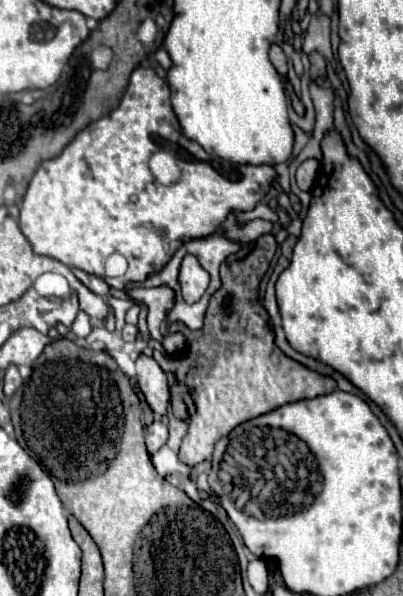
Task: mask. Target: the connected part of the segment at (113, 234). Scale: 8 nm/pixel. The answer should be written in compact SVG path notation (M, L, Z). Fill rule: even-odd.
M139 66L139 68L133 70L133 74L131 74L131 78L129 78L129 86L127 86L127 92L123 94L121 104L119 104L111 114L99 118L97 122L91 122L85 130L81 130L81 132L75 136L75 140L61 152L61 156L57 156L57 158L51 160L51 162L43 162L43 164L39 166L39 170L35 172L35 176L31 178L31 182L29 182L29 186L27 186L27 192L25 192L25 196L23 196L23 202L21 202L19 226L21 226L21 232L27 236L27 240L31 242L35 254L51 256L51 258L55 258L55 260L59 260L59 262L63 262L63 264L67 264L67 266L71 266L71 268L79 268L79 270L83 270L83 272L87 272L87 274L105 278L105 260L107 260L107 256L111 256L113 252L119 252L119 254L123 254L123 256L127 258L127 262L129 262L127 282L145 282L151 274L159 272L159 270L171 260L171 256L173 256L173 254L169 254L169 242L165 242L165 236L167 236L167 240L171 240L171 242L187 242L187 240L211 236L211 234L225 222L225 218L227 218L231 212L237 214L237 212L253 210L253 208L257 206L257 202L269 192L271 184L273 184L273 180L275 180L275 176L277 176L277 172L275 172L271 166L243 166L243 164L233 164L233 162L227 162L227 160L223 160L223 158L219 158L219 156L207 154L197 142L185 138L185 136L181 134L181 130L179 130L179 122L177 122L177 118L175 118L175 114L173 114L173 108L171 108L171 102L169 102L169 84L167 84L165 80L161 80L161 78L155 74L153 68L143 68L143 66ZM167 146L171 148L173 154L179 154L179 160L183 160L183 162L179 162L181 176L179 176L179 180L177 180L175 184L171 184L171 186L159 184L159 182L153 178L151 170L149 170L149 156L155 154L155 152L167 152Z

